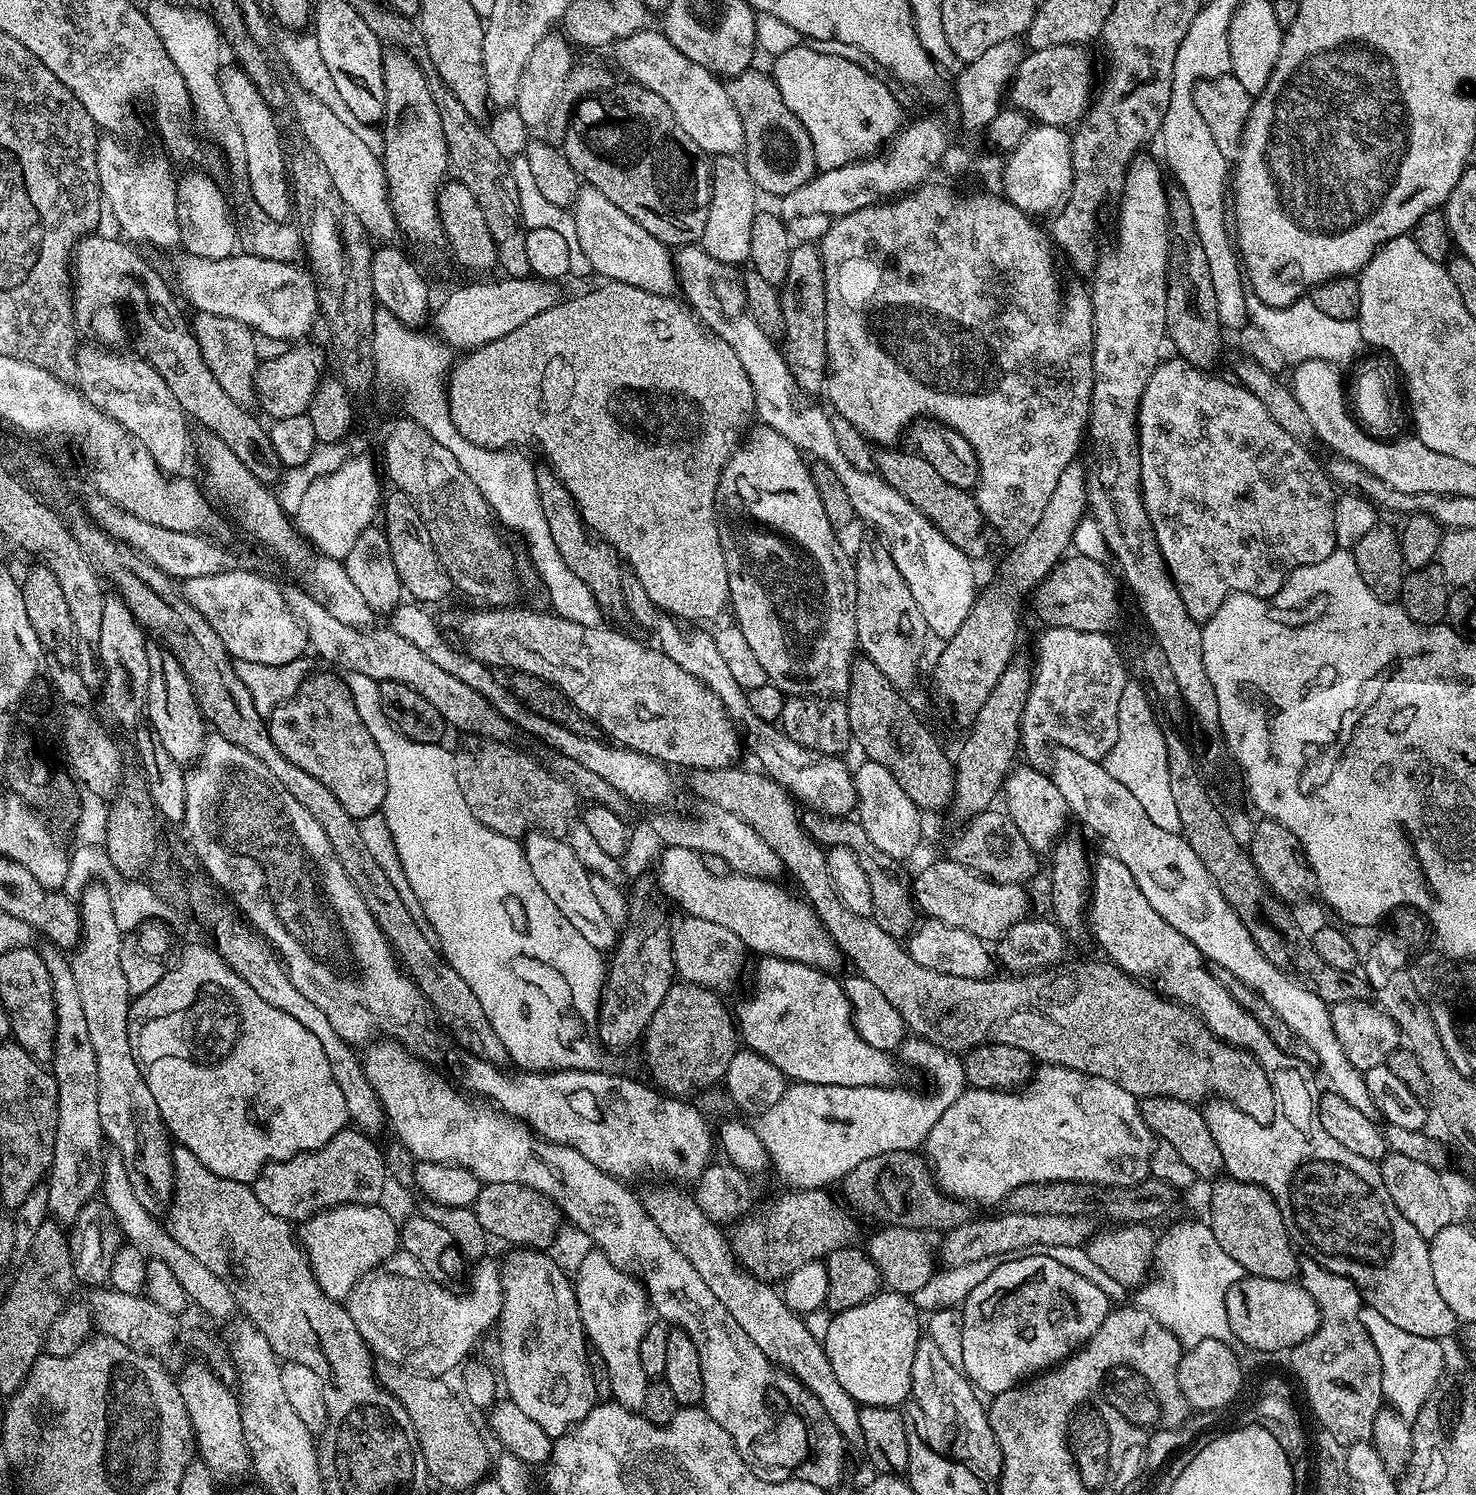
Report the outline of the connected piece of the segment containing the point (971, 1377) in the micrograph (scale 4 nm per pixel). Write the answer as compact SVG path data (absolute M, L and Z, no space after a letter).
M1027 1254L1018 1261L998 1266L988 1278L983 1279L962 1303L962 1311L962 1362L959 1367L973 1388L981 1393L995 1394L1025 1383L1068 1359L1077 1348L1087 1344L1107 1318L1110 1301L1093 1282L1062 1266L1061 1262L1044 1255Z

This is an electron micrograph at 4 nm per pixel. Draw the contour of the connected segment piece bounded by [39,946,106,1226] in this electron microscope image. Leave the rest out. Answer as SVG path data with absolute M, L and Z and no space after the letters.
M55 946L41 947L40 957L50 970L56 1007L56 1051L50 1071L58 1086L58 1130L54 1138L52 1169L46 1177L49 1192L48 1211L61 1225L70 1226L86 1202L97 1199L104 1182L106 1141L98 1118L98 1058L90 1042L82 993L74 979L71 959Z

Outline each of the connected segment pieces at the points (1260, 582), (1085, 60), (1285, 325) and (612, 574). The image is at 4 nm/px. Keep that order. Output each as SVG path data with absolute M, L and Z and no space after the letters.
M1179 358L1161 359L1156 365L1154 374L1150 374L1150 380L1146 382L1146 388L1142 390L1140 395L1140 410L1136 414L1136 422L1140 430L1140 492L1144 496L1144 505L1146 506L1146 514L1150 518L1150 522L1154 526L1154 534L1158 538L1158 550L1162 550L1162 558L1166 562L1169 572L1172 573L1172 580L1176 584L1176 589L1182 594L1182 602L1186 606L1186 614L1190 614L1190 618L1194 618L1198 622L1206 622L1218 610L1218 606L1223 602L1224 597L1233 593L1241 592L1242 594L1254 594L1255 596L1269 597L1277 592L1278 589L1288 579L1289 574L1294 570L1298 570L1302 566L1310 566L1314 562L1322 562L1322 558L1330 558L1330 554L1337 551L1338 545L1336 535L1334 534L1334 510L1336 509L1336 500L1332 496L1332 488L1334 484L1326 475L1322 464L1319 464L1310 453L1307 452L1305 445L1301 441L1290 438L1290 434L1286 434L1286 430L1282 430L1282 426L1278 426L1278 422L1274 422L1274 418L1270 418L1270 414L1266 414L1266 406L1262 406L1262 402L1258 402L1258 398L1254 398L1254 394L1250 394L1250 390L1246 390L1239 382L1233 382L1231 379L1223 380L1220 376L1208 376L1205 369L1196 368L1190 362Z
M1063 44L1029 51L1010 85L1011 107L1024 112L1036 124L1059 128L1075 125L1094 99L1092 60L1088 50L1078 44Z
M1245 287L1244 293L1250 323L1261 328L1266 337L1282 350L1288 362L1325 360L1327 364L1340 366L1343 365L1343 360L1351 361L1357 355L1355 352L1362 348L1360 326L1355 319L1342 321L1330 318L1329 315L1322 314L1308 298L1295 300L1293 304L1279 308L1262 302L1253 288Z
M547 466L536 468L536 485L538 486L538 502L542 502L542 514L546 518L546 526L550 526L550 534L554 537L554 546L558 546L558 554L562 554L562 562L586 582L590 594L600 603L605 613L620 612L624 607L622 596L622 561L620 555L605 540L597 538L584 526L578 506L566 490L566 486L552 473Z

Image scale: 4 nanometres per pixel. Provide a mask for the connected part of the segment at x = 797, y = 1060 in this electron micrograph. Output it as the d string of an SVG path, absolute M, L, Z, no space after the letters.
M765 956L757 959L756 964L756 993L749 1000L741 1002L737 1008L734 1008L734 1019L738 1029L739 1039L742 1041L743 1047L750 1052L756 1052L762 1058L766 1058L774 1066L778 1066L778 1070L789 1081L798 1084L817 1084L818 1086L884 1086L889 1083L888 1080L895 1074L896 1068L892 1065L893 1058L889 1053L874 1046L868 1045L856 1032L853 1024L851 1002L848 1001L847 994L844 993L841 981L835 975L826 973L820 968L811 968L800 962L790 962L782 958L774 958L773 956Z

